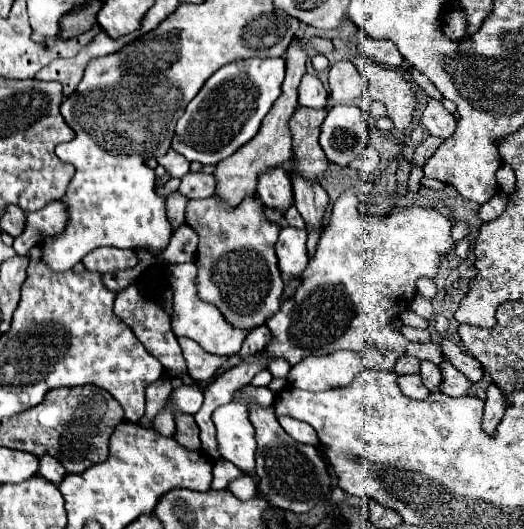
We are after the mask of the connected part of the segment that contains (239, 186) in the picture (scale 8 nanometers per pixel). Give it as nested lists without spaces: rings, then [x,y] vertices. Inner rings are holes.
[[[295,38],[287,50],[287,74],[285,74],[285,82],[281,84],[281,98],[277,98],[277,102],[273,104],[273,110],[269,110],[269,114],[265,116],[265,122],[261,122],[261,130],[257,138],[253,138],[249,146],[241,146],[241,150],[237,150],[233,158],[225,158],[225,162],[217,164],[217,170],[215,170],[217,196],[225,198],[231,206],[237,206],[245,196],[255,194],[257,176],[261,170],[267,170],[271,166],[283,166],[285,162],[291,160],[291,134],[289,134],[287,122],[299,106],[297,88],[305,74],[305,64],[307,64],[307,46],[305,42]]]

